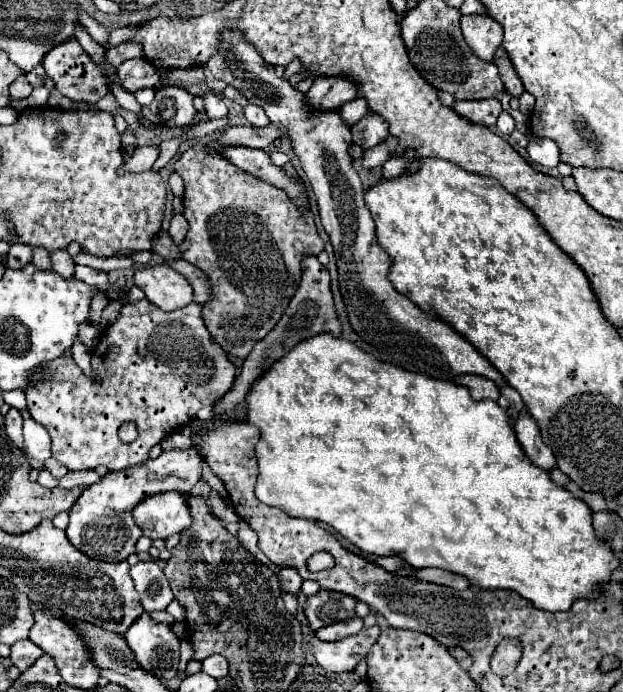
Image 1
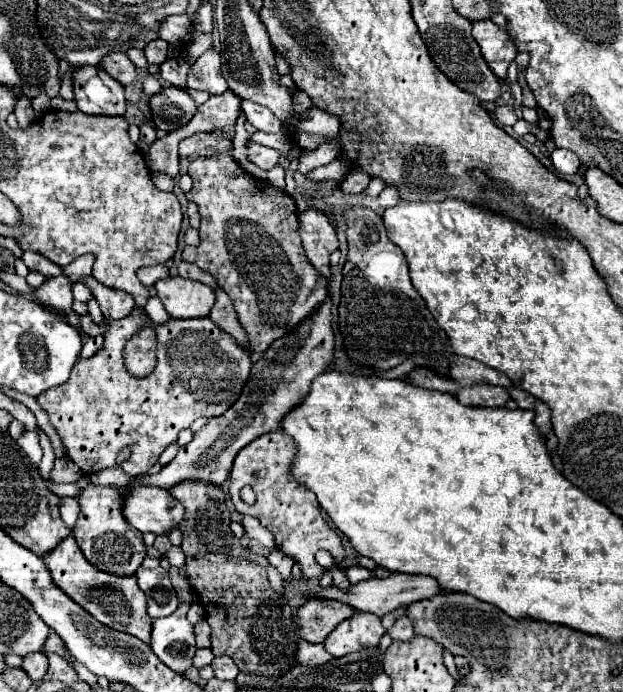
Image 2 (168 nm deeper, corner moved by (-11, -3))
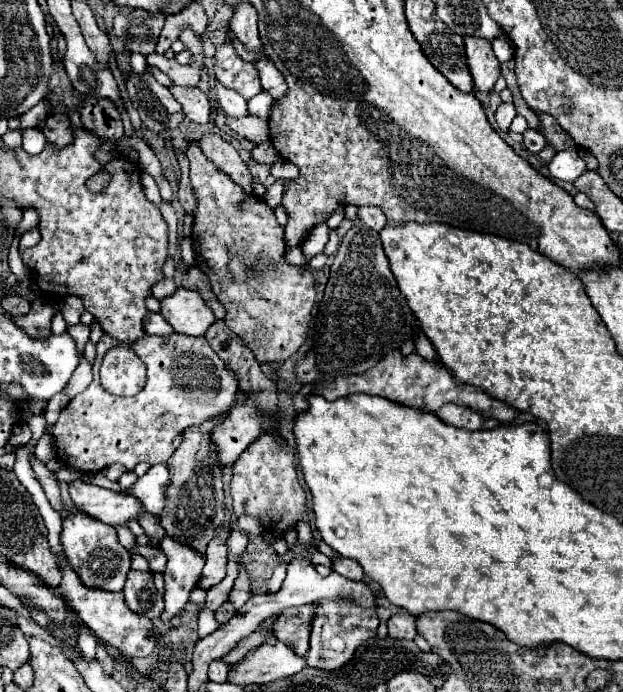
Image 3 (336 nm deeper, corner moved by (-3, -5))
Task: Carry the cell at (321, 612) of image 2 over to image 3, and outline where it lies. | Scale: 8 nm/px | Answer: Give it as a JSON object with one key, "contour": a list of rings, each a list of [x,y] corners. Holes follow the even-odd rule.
{"contour":[[[313,604],[299,606],[299,608],[285,608],[275,618],[275,624],[273,624],[275,638],[287,644],[299,656],[307,656],[313,612],[315,612]]]}

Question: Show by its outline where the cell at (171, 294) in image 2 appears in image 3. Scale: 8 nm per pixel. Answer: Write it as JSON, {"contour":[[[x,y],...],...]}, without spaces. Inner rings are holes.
{"contour":[[[179,288],[173,296],[161,300],[161,314],[173,326],[175,332],[187,334],[187,336],[205,336],[207,328],[215,322],[215,314],[203,302],[203,298],[197,292],[191,292],[191,290],[185,290],[185,288]]]}

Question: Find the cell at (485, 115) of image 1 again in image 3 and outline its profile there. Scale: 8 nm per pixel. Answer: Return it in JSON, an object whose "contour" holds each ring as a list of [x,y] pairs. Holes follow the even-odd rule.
{"contour":[[[501,104],[499,108],[497,108],[497,112],[495,112],[495,118],[497,118],[497,124],[499,124],[499,128],[501,130],[509,130],[509,126],[511,126],[511,122],[513,122],[513,118],[517,116],[517,112],[515,112],[515,106],[513,104]]]}

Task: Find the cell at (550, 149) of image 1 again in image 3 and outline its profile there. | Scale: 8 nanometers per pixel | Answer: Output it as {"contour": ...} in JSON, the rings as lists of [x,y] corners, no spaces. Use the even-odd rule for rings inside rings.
{"contour":[[[577,150],[557,152],[549,164],[549,172],[559,180],[577,180],[583,172],[587,172],[585,160],[577,154]]]}

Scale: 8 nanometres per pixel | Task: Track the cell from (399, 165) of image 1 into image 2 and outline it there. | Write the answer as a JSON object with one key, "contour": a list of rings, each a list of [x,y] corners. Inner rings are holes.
{"contour":[[[393,184],[387,186],[387,188],[379,194],[379,204],[381,204],[381,208],[395,206],[399,200],[401,200],[401,198],[399,198],[399,188],[395,188]]]}

